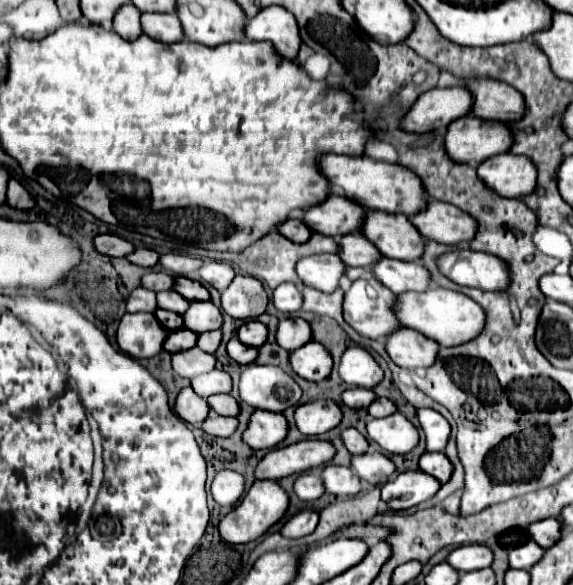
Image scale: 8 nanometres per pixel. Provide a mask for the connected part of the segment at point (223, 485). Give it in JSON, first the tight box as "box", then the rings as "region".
{"box":[209,469,243,505],"region":[[[223,469],[211,481],[209,491],[219,505],[233,505],[241,499],[241,493],[243,493],[243,475]]]}

